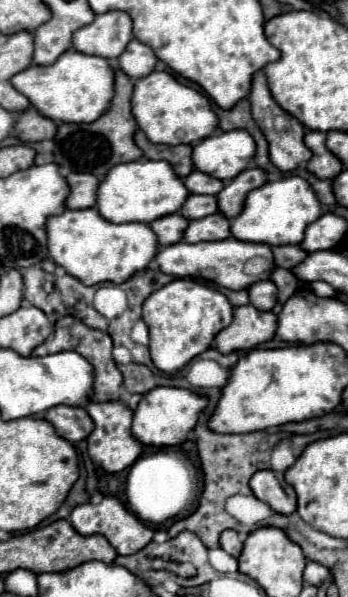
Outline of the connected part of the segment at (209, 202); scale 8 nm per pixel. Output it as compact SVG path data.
M188 195L188 199L180 207L180 215L186 217L188 221L202 219L202 217L212 215L216 211L218 211L218 205L216 205L214 195Z

